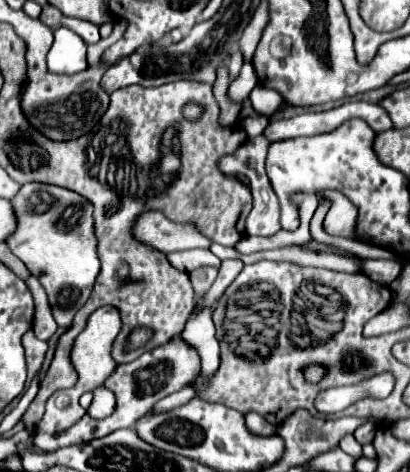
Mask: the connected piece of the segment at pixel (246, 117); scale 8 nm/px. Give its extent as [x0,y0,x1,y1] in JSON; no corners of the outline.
[236,106,268,138]

